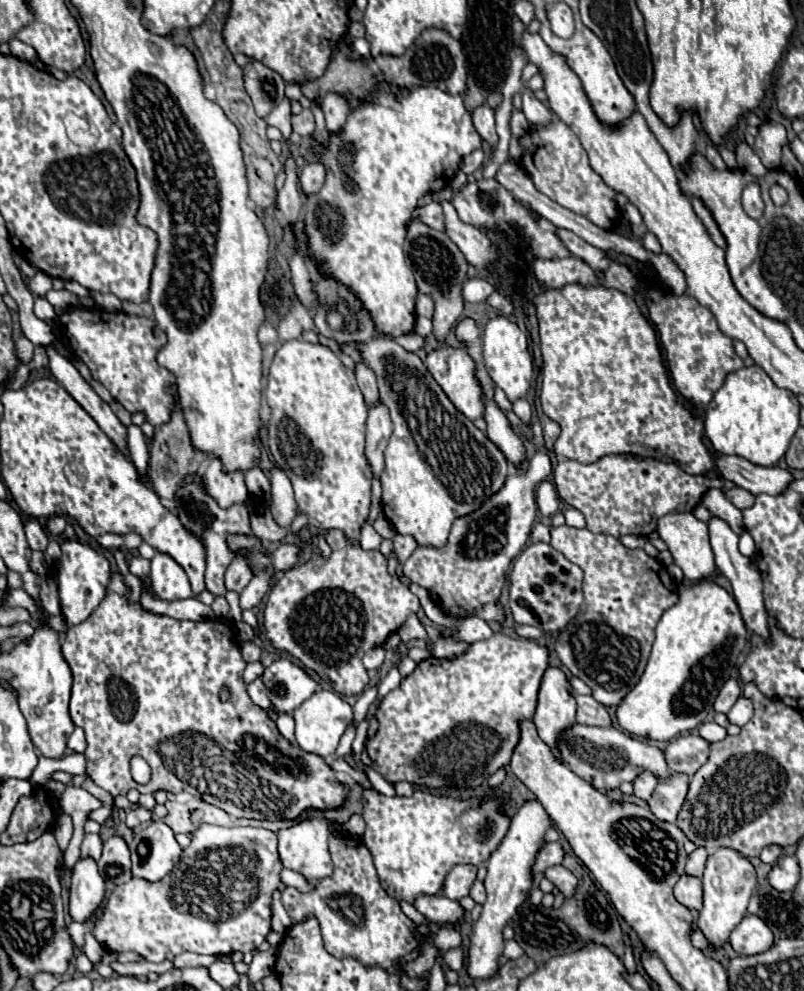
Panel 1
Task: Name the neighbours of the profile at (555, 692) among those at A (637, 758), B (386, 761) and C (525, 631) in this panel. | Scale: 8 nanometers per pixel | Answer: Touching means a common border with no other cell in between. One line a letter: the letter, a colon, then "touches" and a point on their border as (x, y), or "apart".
A: touches (559, 737)
B: touches (538, 690)
C: apart

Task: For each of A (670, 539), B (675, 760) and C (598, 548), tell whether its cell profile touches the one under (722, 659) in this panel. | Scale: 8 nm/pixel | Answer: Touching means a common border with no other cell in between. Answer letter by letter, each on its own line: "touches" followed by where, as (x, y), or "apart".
A: touches (699, 581)
B: touches (680, 735)
C: touches (651, 646)

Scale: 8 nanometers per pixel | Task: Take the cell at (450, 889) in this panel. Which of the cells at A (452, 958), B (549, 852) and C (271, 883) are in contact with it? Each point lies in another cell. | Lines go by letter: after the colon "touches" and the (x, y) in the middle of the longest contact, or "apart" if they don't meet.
A: apart
B: apart
C: apart

